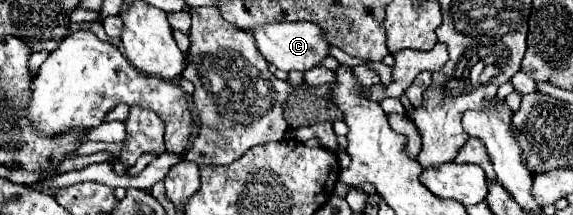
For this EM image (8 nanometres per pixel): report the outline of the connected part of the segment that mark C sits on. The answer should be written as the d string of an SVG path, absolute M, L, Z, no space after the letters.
M275 22L275 24L261 24L259 28L251 28L251 34L255 36L255 46L259 54L273 64L279 70L291 72L299 70L305 72L313 66L317 66L327 56L327 42L323 32L315 24L307 22Z

